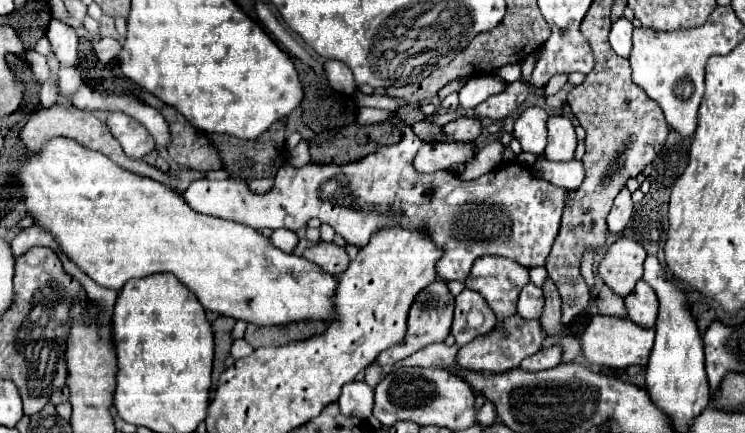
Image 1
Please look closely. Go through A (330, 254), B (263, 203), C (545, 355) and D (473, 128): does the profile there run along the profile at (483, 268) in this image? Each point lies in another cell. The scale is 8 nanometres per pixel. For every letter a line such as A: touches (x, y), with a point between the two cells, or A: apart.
A: apart
B: touches (496, 255)
C: apart
D: apart

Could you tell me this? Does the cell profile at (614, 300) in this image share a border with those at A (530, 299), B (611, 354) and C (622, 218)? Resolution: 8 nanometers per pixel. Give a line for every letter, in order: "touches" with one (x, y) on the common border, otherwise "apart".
A: apart
B: touches (611, 315)
C: apart

